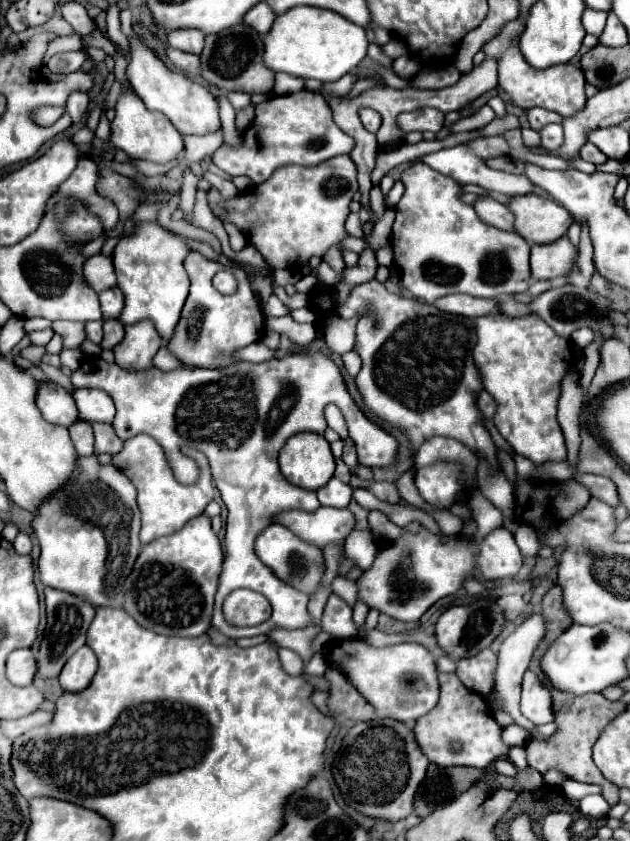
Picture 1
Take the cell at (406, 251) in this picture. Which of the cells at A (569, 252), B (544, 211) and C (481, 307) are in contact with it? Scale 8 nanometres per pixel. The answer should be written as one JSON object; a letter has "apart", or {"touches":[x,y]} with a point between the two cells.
{"A":{"touches":[530,263]},"B":{"touches":[523,237]},"C":{"touches":[466,294]}}

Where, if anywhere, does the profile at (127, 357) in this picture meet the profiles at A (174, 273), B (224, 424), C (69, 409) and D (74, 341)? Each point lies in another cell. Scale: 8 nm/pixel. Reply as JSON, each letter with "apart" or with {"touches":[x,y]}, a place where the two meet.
{"A":{"touches":[154,326]},"B":{"touches":[129,370]},"C":"apart","D":"apart"}

